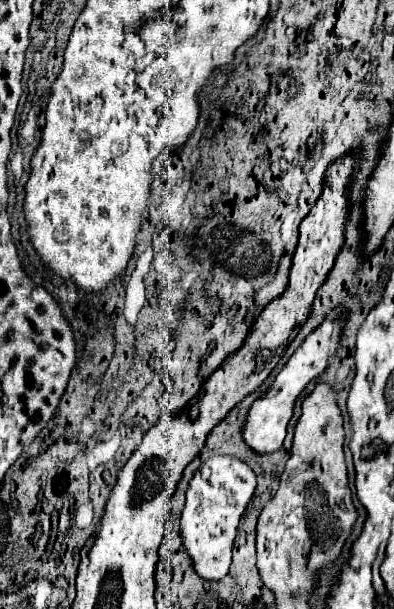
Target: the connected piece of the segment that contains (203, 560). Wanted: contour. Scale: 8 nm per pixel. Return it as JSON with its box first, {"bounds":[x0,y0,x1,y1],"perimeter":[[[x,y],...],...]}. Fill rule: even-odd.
{"bounds":[179,456,255,580],"perimeter":[[[211,456],[191,478],[187,502],[179,520],[183,548],[193,562],[193,570],[205,580],[219,580],[229,572],[233,542],[241,516],[255,492],[255,472],[231,456]],[[201,470],[209,470],[203,474]]]}

